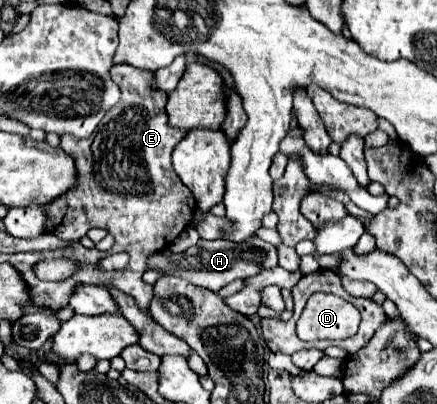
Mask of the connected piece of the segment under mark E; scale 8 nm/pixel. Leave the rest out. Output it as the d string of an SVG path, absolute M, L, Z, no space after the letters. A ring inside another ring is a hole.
M115 64L111 78L121 88L121 100L107 112L95 134L87 140L61 136L61 148L75 158L77 186L49 206L47 232L61 240L79 240L89 228L103 228L115 236L115 246L109 252L127 252L131 262L125 270L115 272L115 288L131 296L139 310L149 312L153 284L143 282L147 260L155 252L169 247L185 230L195 212L193 192L179 180L171 166L173 148L187 132L175 130L167 122L167 94L153 86L155 72L141 70L129 64ZM125 188L149 188L141 194L129 194Z

